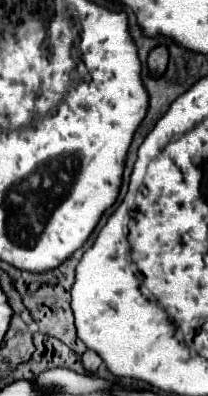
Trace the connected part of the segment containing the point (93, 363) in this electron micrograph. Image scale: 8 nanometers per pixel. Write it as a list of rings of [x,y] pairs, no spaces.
[[[86,350],[86,352],[84,352],[84,356],[82,356],[82,366],[86,368],[86,372],[96,374],[96,370],[98,370],[100,364],[102,364],[102,358],[100,358],[96,352],[92,352],[92,350]]]

